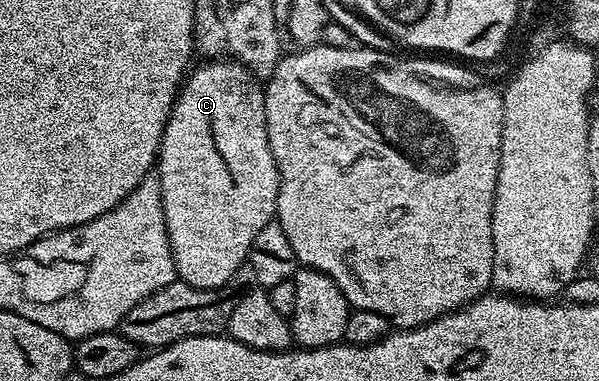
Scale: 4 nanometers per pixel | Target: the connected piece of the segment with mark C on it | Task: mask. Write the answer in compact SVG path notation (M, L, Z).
M207 60L204 63L204 66L196 65L186 75L179 93L175 95L159 145L157 177L161 184L165 228L178 281L212 290L224 286L237 268L245 265L257 232L275 218L279 166L269 148L264 83L237 61Z

